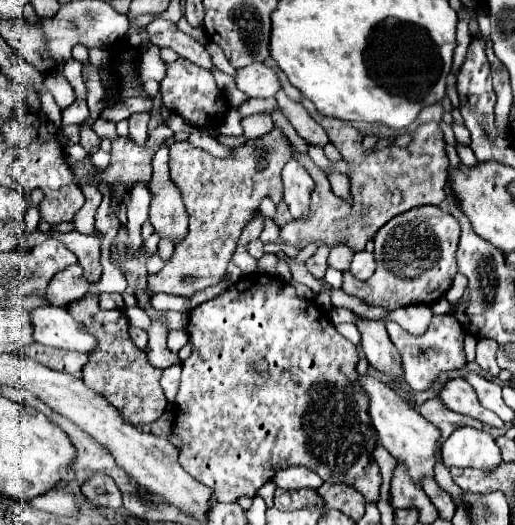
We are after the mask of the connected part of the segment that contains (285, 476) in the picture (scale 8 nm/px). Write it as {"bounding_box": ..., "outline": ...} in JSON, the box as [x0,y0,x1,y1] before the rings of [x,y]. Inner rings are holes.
{"bounding_box":[273,466,323,490],"outline":[[[301,466],[279,470],[273,476],[273,482],[277,484],[277,488],[283,488],[283,490],[319,488],[323,484],[323,480],[315,472],[309,472],[309,468],[301,468]]]}

